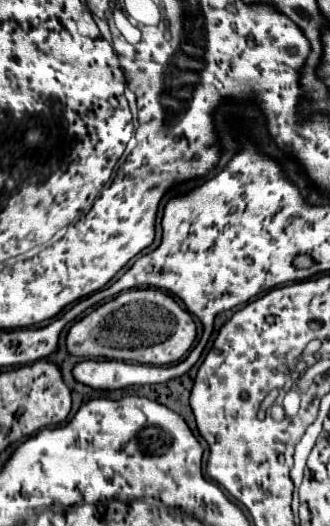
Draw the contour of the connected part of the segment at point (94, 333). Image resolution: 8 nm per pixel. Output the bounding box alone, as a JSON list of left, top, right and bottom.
[67,289,195,365]

